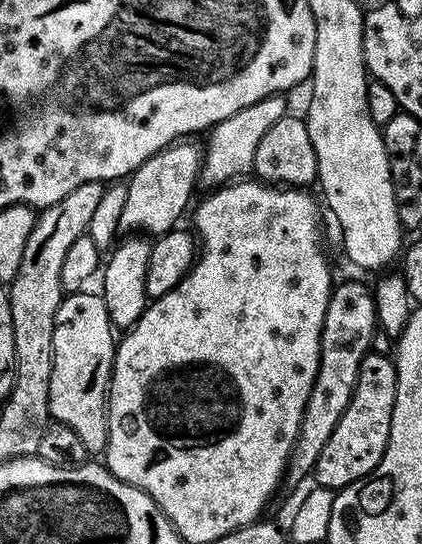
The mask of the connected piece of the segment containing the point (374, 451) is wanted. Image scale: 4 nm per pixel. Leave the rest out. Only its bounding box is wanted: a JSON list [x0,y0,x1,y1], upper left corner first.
[312,353,398,491]

